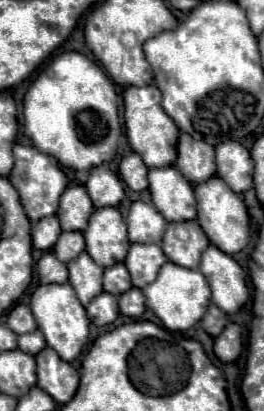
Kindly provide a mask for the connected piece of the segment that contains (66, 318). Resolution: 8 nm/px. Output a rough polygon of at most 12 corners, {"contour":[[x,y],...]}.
{"contour":[[69,282],[39,286],[31,310],[47,346],[73,362],[89,318]]}

